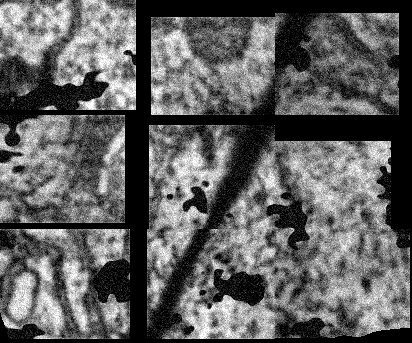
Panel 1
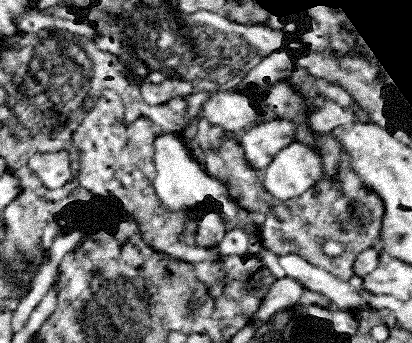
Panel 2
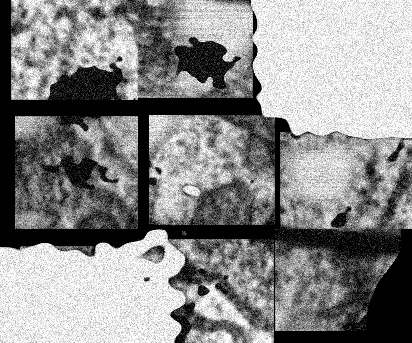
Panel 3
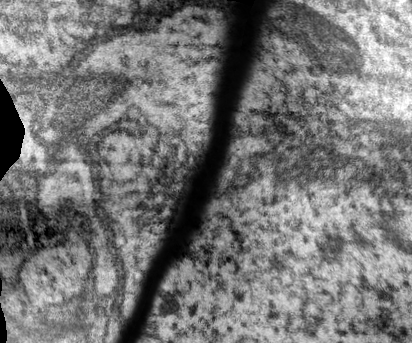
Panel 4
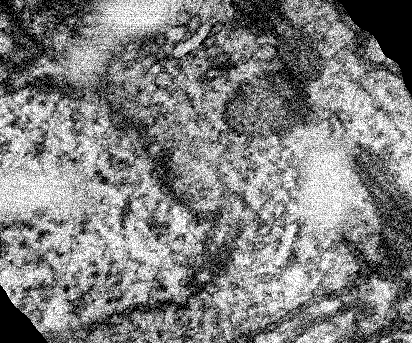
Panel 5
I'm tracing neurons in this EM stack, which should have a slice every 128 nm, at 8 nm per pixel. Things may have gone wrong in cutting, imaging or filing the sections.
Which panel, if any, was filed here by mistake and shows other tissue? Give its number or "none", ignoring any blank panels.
2

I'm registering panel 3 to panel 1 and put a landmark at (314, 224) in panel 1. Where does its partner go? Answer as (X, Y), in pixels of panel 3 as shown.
(20, 9)

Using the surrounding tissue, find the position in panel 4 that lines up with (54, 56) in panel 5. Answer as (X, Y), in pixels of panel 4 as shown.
(404, 231)

